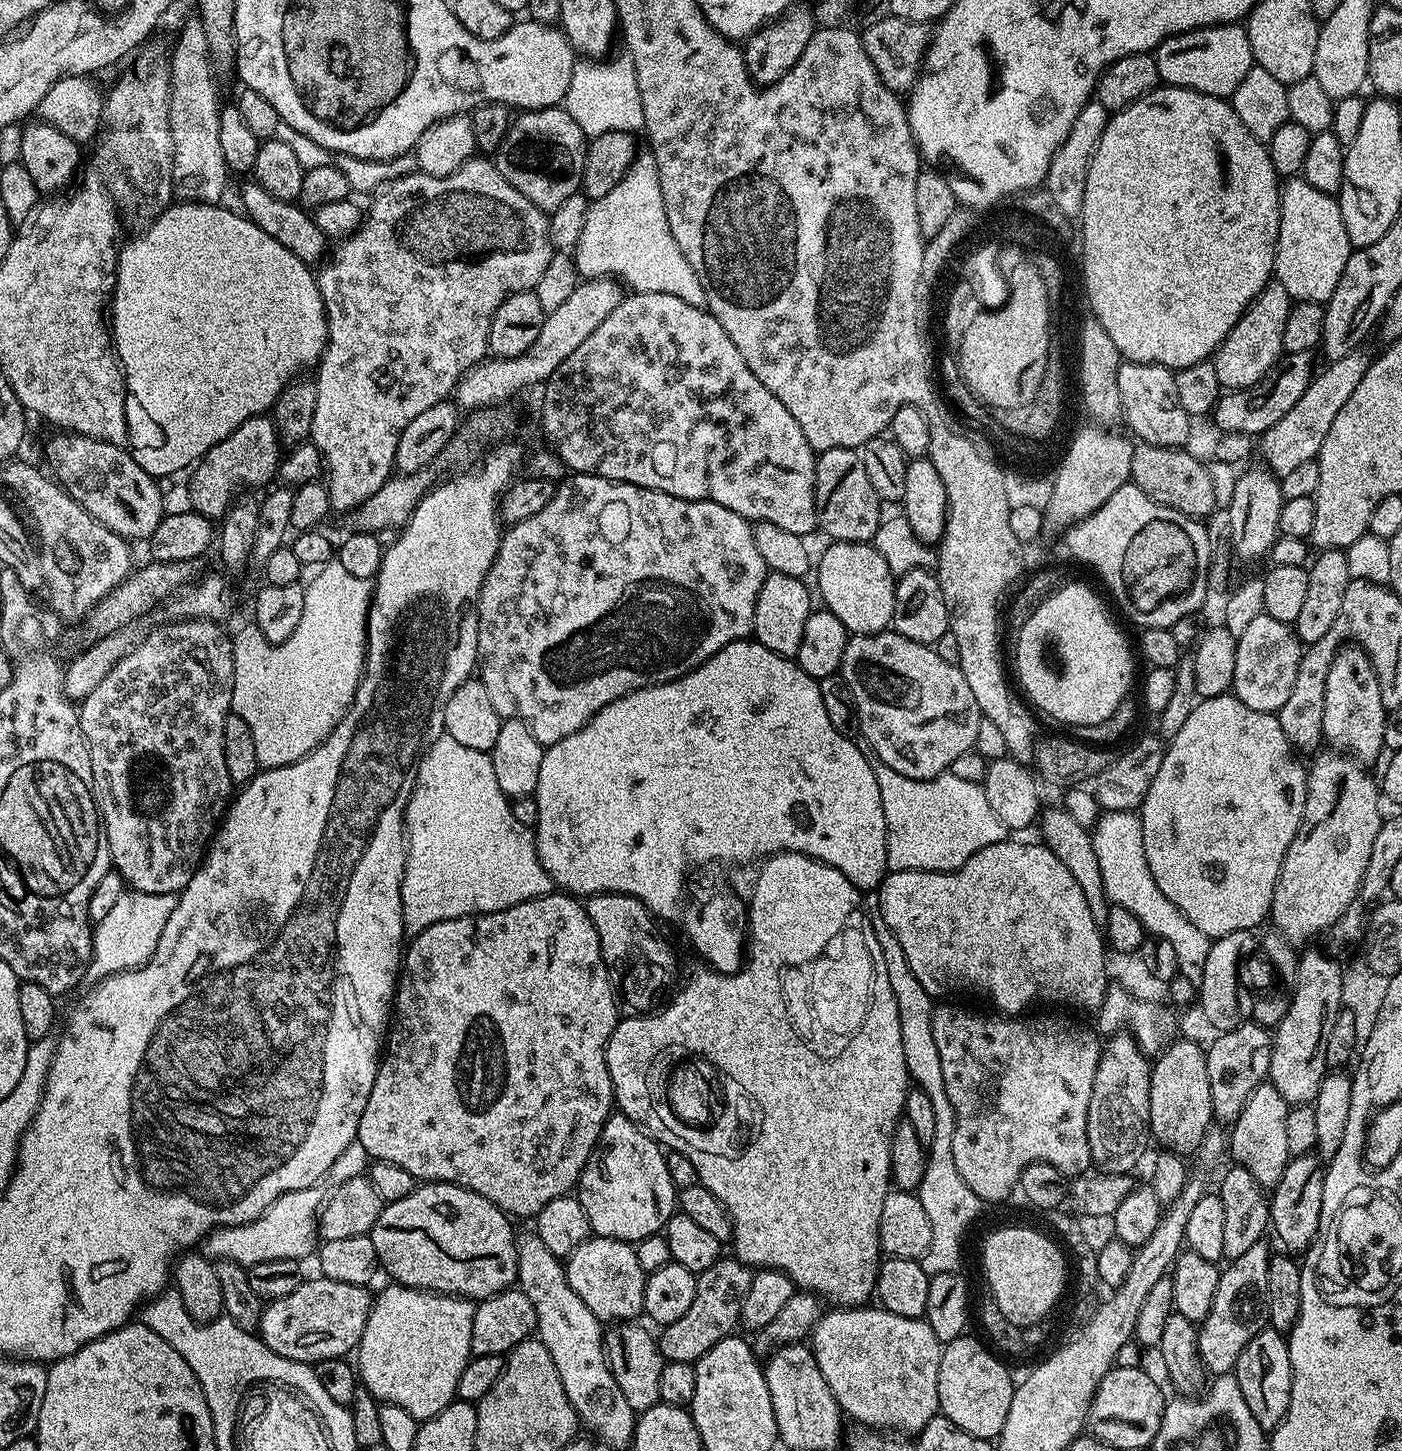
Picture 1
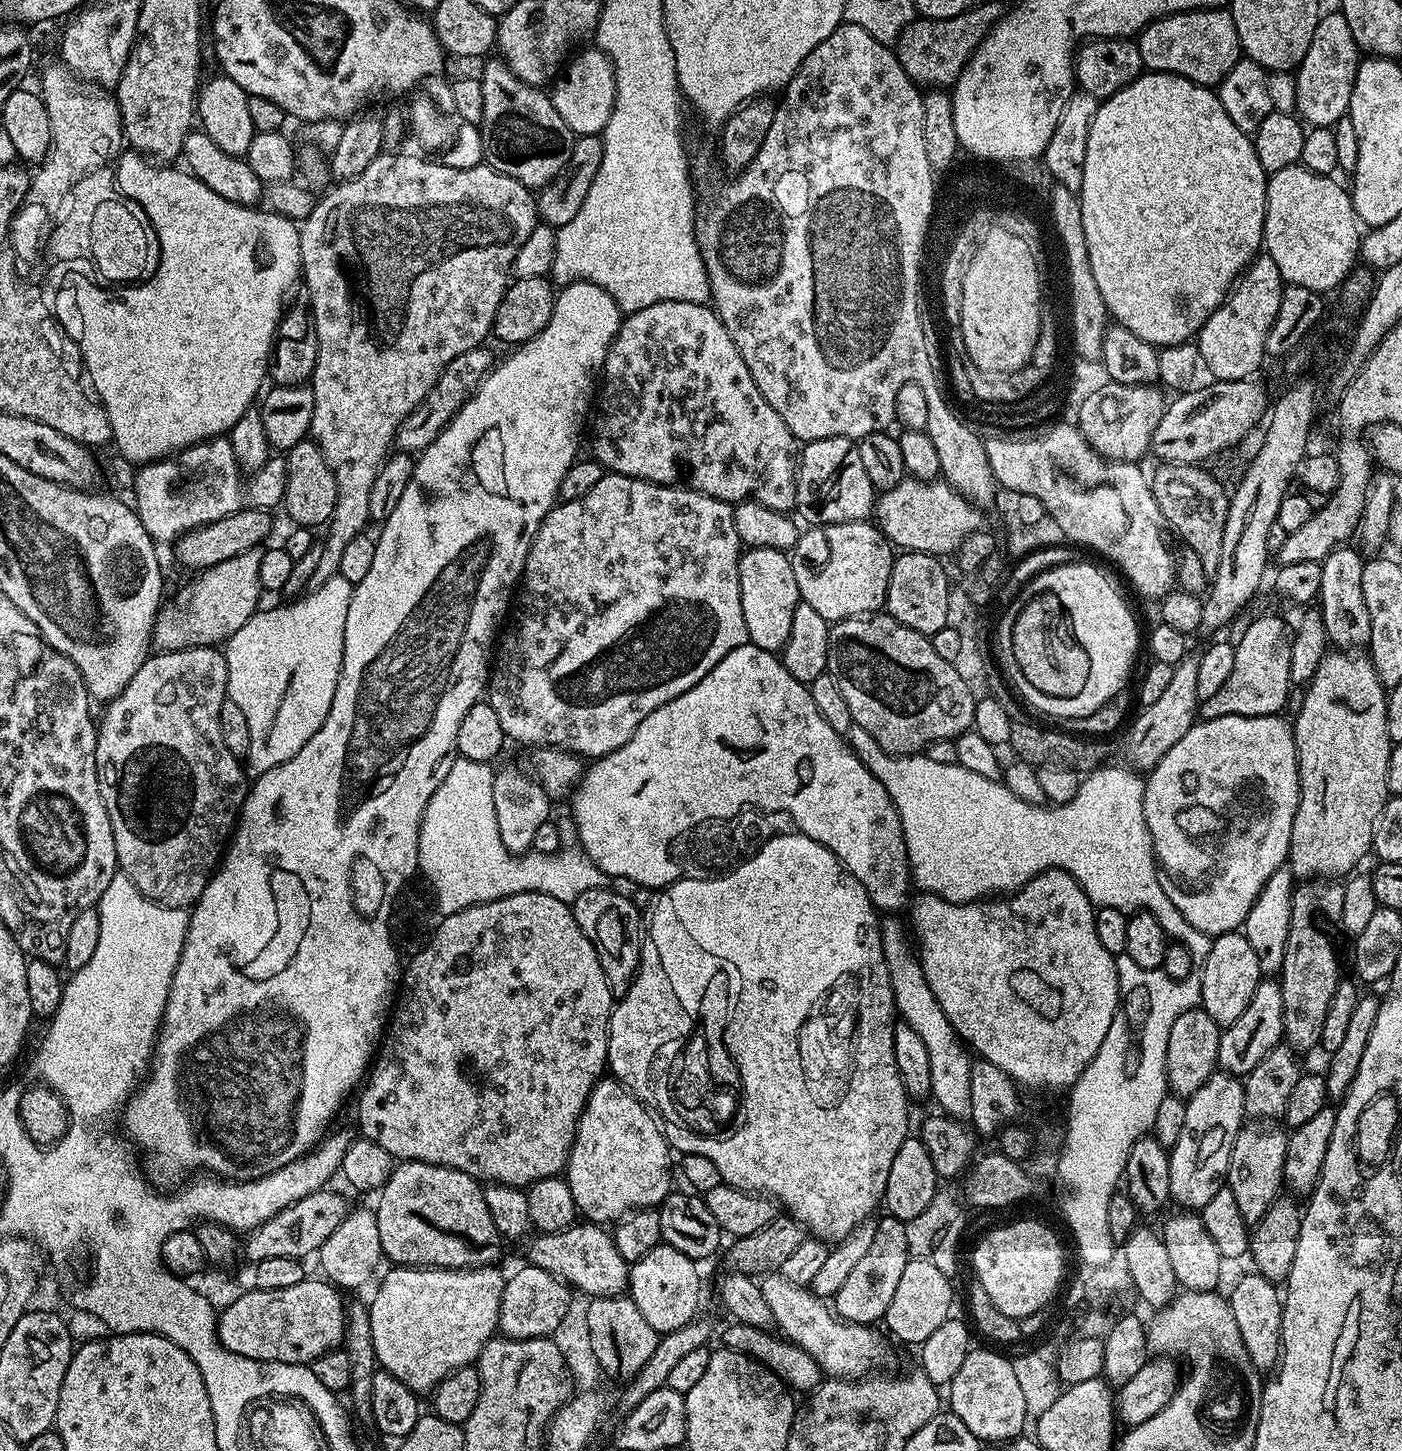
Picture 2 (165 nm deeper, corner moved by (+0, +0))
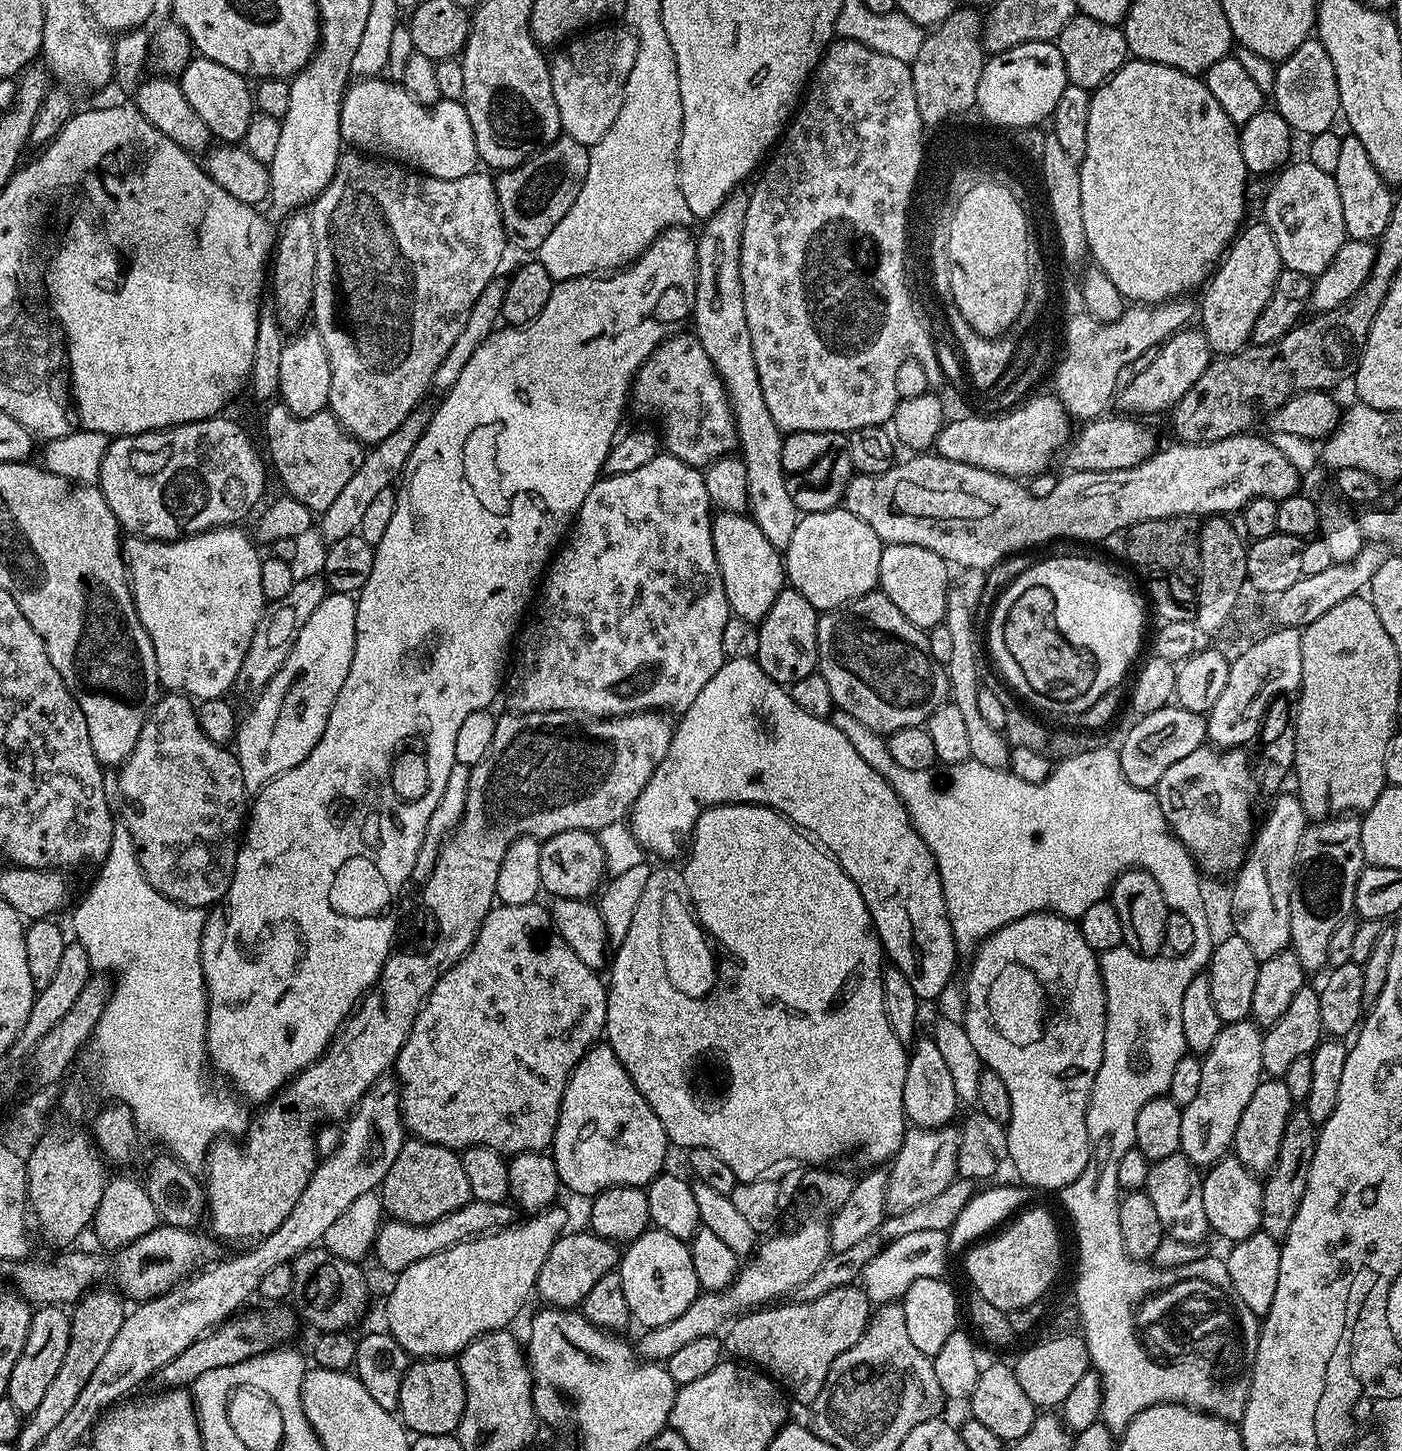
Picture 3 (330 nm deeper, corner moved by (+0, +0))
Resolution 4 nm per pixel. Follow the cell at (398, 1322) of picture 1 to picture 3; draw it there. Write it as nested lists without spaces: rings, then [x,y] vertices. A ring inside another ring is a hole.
[[[553,1206],[524,1219],[501,1232],[489,1232],[487,1236],[479,1236],[476,1240],[450,1246],[450,1250],[430,1254],[430,1258],[422,1258],[422,1262],[414,1262],[414,1266],[406,1266],[406,1270],[398,1273],[394,1290],[383,1301],[384,1320],[388,1323],[388,1335],[396,1339],[398,1346],[402,1346],[409,1357],[452,1358],[479,1336],[509,1327],[508,1323],[523,1310],[528,1295],[533,1295],[538,1270],[542,1270],[546,1254],[550,1254],[554,1242],[565,1231],[564,1223],[568,1216],[560,1206]]]

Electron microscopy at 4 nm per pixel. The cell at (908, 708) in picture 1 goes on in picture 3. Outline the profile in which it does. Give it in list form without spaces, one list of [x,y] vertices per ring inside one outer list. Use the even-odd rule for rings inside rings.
[[[879,590],[867,592],[862,598],[852,600],[842,608],[835,608],[833,612],[823,613],[818,622],[818,658],[820,659],[818,671],[830,685],[833,705],[839,711],[854,714],[854,718],[858,718],[858,722],[863,722],[865,726],[870,726],[870,730],[881,734],[891,734],[903,728],[921,727],[934,714],[934,710],[938,710],[949,699],[948,673],[945,665],[939,664],[933,656],[929,656],[929,650],[930,642],[927,631],[914,626],[914,622],[910,622],[910,618],[906,618],[906,614],[902,614],[902,610],[898,610],[898,606],[894,606],[894,602],[890,602],[890,598],[886,598],[886,594]]]

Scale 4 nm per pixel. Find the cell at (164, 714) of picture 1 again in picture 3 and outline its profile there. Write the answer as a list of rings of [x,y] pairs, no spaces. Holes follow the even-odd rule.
[[[183,694],[161,695],[153,704],[142,726],[142,734],[138,734],[138,742],[134,750],[128,759],[119,765],[118,772],[120,772],[120,812],[118,808],[118,816],[126,826],[126,830],[130,830],[130,838],[136,847],[140,869],[144,871],[144,877],[150,882],[150,886],[154,886],[154,890],[158,890],[158,894],[162,894],[167,900],[172,900],[176,904],[184,904],[186,907],[208,910],[213,904],[218,904],[226,894],[226,890],[230,890],[230,882],[234,878],[236,850],[242,836],[242,829],[246,824],[246,800],[244,804],[246,789],[242,778],[242,766],[237,762],[235,755],[225,745],[216,744],[210,738],[206,738],[200,725],[197,705]]]

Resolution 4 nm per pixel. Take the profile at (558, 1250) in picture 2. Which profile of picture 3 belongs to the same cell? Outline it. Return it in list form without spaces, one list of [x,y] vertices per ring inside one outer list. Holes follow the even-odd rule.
[[[473,1199],[458,1210],[429,1224],[407,1224],[401,1220],[388,1218],[377,1231],[374,1245],[375,1263],[387,1271],[398,1274],[406,1270],[406,1266],[414,1266],[414,1262],[422,1262],[422,1258],[430,1258],[430,1254],[450,1250],[450,1246],[458,1246],[467,1240],[476,1240],[479,1236],[487,1236],[489,1232],[501,1232],[511,1224],[517,1223],[517,1220],[517,1209],[511,1203],[495,1204]]]

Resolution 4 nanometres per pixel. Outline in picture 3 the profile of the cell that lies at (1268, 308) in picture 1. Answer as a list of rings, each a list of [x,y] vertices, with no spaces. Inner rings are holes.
[[[1257,222],[1241,227],[1237,237],[1228,246],[1210,279],[1203,285],[1204,297],[1198,300],[1198,324],[1204,333],[1208,347],[1220,356],[1240,352],[1251,341],[1254,322],[1262,312],[1270,294],[1274,294],[1274,282],[1285,266],[1278,254],[1278,242],[1267,224]]]

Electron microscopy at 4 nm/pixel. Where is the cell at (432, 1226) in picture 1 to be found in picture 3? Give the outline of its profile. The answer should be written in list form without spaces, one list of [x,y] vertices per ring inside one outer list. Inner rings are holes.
[[[405,1139],[402,1150],[398,1150],[398,1158],[394,1158],[394,1166],[386,1170],[386,1178],[378,1189],[383,1200],[383,1211],[393,1220],[401,1220],[407,1224],[429,1224],[454,1210],[458,1210],[472,1199],[470,1182],[466,1182],[466,1170],[462,1170],[459,1155],[453,1149],[443,1148],[425,1140]]]

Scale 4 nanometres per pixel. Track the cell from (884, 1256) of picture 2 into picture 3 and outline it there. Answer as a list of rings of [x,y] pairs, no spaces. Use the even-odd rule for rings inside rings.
[[[853,1284],[830,1290],[812,1302],[786,1302],[747,1311],[729,1323],[722,1338],[725,1353],[766,1371],[795,1400],[810,1406],[825,1386],[826,1375],[839,1354],[854,1346],[865,1332],[872,1303],[863,1287]]]

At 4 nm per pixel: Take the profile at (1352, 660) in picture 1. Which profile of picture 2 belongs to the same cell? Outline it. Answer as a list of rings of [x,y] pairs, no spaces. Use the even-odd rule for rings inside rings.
[[[1352,546],[1335,548],[1320,564],[1322,570],[1322,586],[1318,597],[1318,609],[1321,620],[1325,624],[1325,633],[1329,641],[1340,650],[1364,650],[1371,645],[1370,638],[1370,610],[1366,610],[1366,594],[1362,594],[1362,570],[1365,557],[1359,556]]]

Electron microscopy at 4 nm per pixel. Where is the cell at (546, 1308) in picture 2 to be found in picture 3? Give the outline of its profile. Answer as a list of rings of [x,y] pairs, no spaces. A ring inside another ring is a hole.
[[[591,1230],[583,1231],[565,1231],[554,1242],[550,1254],[546,1254],[546,1262],[542,1262],[542,1270],[538,1270],[535,1287],[545,1305],[569,1310],[583,1305],[586,1294],[590,1294],[590,1286],[598,1283],[602,1274],[613,1271],[619,1265],[621,1253],[613,1241],[595,1236]]]

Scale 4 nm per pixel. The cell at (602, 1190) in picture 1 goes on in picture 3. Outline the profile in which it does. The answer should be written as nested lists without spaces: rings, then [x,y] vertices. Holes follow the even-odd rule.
[[[606,1042],[593,1044],[568,1080],[558,1126],[550,1145],[550,1155],[556,1163],[561,1185],[567,1191],[569,1188],[585,1198],[596,1196],[602,1190],[614,1186],[644,1188],[652,1183],[654,1177],[665,1171],[664,1159],[668,1156],[668,1148],[670,1149],[670,1141],[658,1114],[654,1114],[646,1098],[642,1098],[638,1086],[634,1086],[622,1062],[618,1062],[618,1054],[614,1054],[614,1050]]]

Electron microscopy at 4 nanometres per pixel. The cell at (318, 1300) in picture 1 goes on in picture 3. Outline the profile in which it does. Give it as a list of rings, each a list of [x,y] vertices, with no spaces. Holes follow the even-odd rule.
[[[268,1306],[265,1312],[260,1312],[255,1316],[249,1310],[241,1311],[224,1321],[217,1324],[210,1332],[205,1332],[199,1336],[174,1362],[162,1366],[158,1374],[158,1380],[164,1386],[191,1386],[195,1380],[206,1370],[218,1370],[222,1366],[234,1366],[238,1362],[246,1362],[255,1356],[261,1356],[277,1346],[284,1346],[296,1332],[298,1317],[291,1307],[288,1306]]]

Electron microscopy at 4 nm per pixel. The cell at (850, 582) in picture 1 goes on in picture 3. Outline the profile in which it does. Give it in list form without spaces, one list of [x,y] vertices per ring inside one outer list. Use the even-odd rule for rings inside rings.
[[[843,506],[825,512],[805,512],[797,519],[794,535],[782,552],[787,583],[798,590],[798,594],[802,594],[802,598],[806,598],[806,602],[810,602],[817,613],[833,612],[835,608],[842,608],[850,601],[862,598],[867,592],[877,591],[883,549],[884,544],[878,534],[874,534],[874,530],[870,530],[862,518],[850,514]]]

